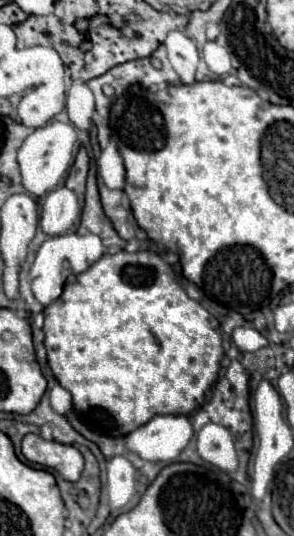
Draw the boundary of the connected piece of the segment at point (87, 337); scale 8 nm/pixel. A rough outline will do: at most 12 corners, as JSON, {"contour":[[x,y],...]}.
{"contour":[[150,251],[106,253],[43,313],[80,421],[190,415],[224,355]]}

